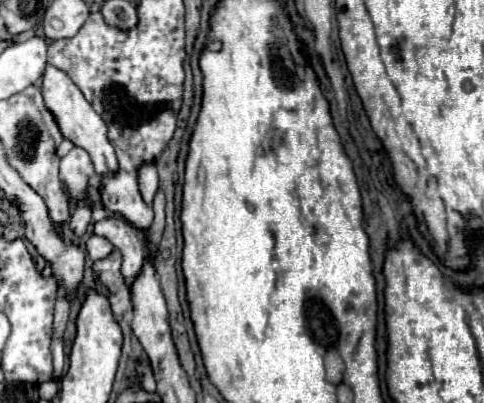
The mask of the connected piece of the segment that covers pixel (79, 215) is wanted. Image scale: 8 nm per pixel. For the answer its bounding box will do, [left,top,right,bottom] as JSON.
[69,205,91,237]

